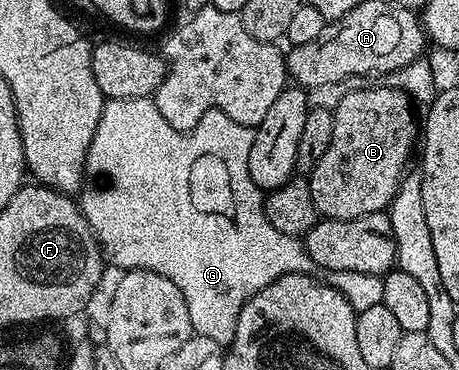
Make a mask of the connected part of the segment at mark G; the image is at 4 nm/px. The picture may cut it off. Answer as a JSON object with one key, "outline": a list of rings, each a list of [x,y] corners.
{"outline":[[[145,96],[144,98],[124,98],[123,100],[106,100],[102,106],[100,122],[96,126],[96,134],[88,146],[86,155],[86,167],[84,169],[84,187],[81,189],[80,207],[84,218],[90,224],[90,229],[94,231],[94,236],[102,249],[102,255],[107,261],[110,260],[118,267],[118,270],[133,270],[142,268],[146,272],[155,272],[168,282],[172,282],[184,294],[184,302],[188,306],[188,318],[194,327],[193,335],[212,338],[212,342],[223,346],[229,346],[232,338],[236,334],[236,322],[238,315],[244,305],[252,297],[264,290],[276,278],[288,274],[310,274],[315,271],[312,258],[308,258],[306,245],[297,236],[280,234],[272,222],[268,222],[264,207],[263,189],[257,188],[252,182],[252,174],[248,174],[248,150],[252,150],[254,141],[254,129],[236,123],[228,114],[224,114],[218,108],[210,108],[200,118],[200,122],[192,132],[176,132],[168,122],[164,122],[164,114],[156,110],[153,99]]]}

